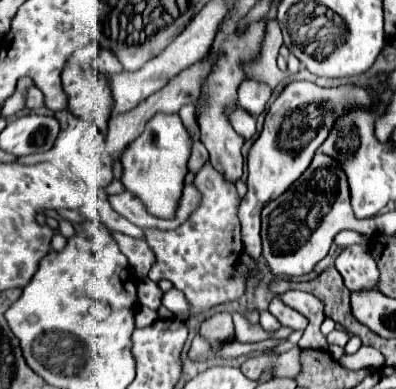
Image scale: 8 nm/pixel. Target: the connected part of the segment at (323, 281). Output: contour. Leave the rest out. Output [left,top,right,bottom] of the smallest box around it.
[270,268,352,334]

